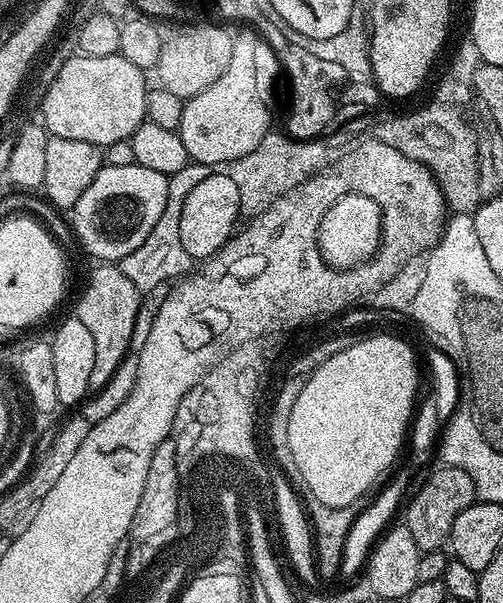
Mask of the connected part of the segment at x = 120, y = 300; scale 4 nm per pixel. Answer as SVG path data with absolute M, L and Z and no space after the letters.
M100 262L95 267L80 292L80 301L74 312L75 319L80 320L94 337L94 366L90 373L90 389L93 393L102 390L118 370L119 364L130 356L128 348L133 347L134 322L142 309L142 294L134 282L122 274L120 267L112 262Z

